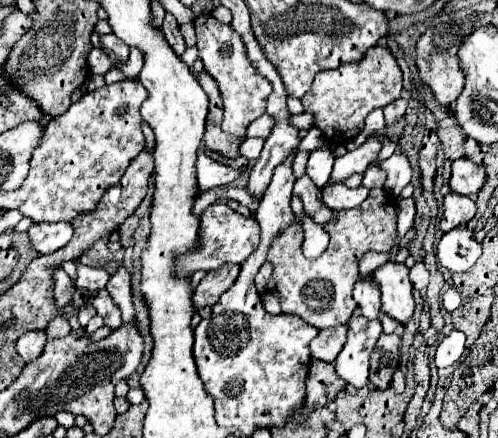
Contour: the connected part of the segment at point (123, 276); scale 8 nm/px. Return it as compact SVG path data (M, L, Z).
M121 266L118 268L117 274L111 276L111 280L107 282L107 292L111 294L111 298L115 300L115 304L119 306L119 310L123 312L123 322L129 322L135 314L133 302L131 302L131 284L129 284L129 272Z

